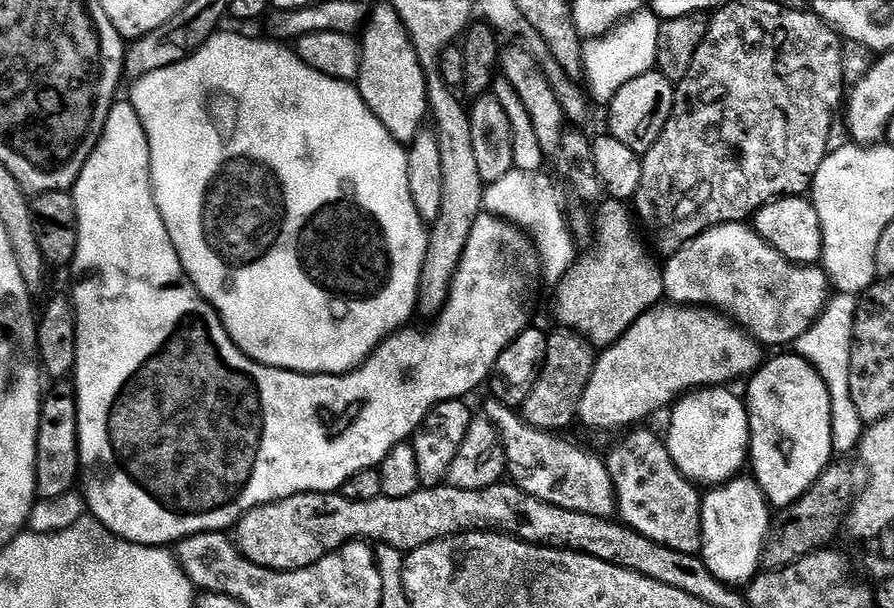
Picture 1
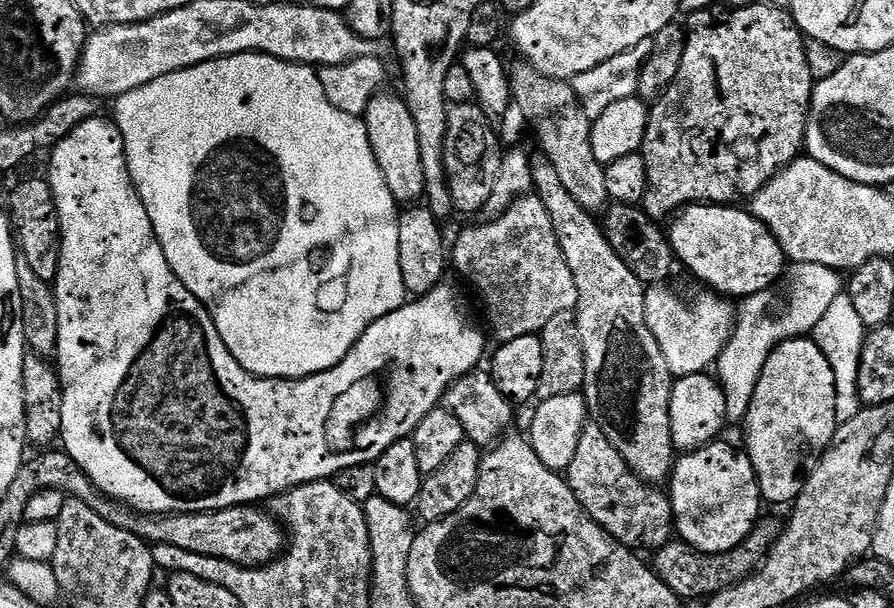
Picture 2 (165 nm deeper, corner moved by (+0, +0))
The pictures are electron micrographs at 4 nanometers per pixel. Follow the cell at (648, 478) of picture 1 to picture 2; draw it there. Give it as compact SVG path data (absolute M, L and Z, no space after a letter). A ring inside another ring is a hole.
M585 423L578 450L571 466L566 469L566 479L593 519L631 549L655 550L673 539L671 495L663 487L641 479L633 468L622 460L618 450L613 449L610 438L600 424Z

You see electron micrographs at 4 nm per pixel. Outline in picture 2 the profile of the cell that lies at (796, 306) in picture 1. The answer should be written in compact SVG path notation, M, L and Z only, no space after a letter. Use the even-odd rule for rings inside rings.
M668 286L649 287L645 294L645 322L655 334L658 346L676 378L707 373L732 336L737 318L737 313L732 312L733 301L712 290L706 292L693 304L679 300Z

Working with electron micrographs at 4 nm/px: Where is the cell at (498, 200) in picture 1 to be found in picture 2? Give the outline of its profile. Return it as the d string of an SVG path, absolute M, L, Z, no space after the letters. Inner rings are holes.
M521 195L507 211L488 221L492 222L468 226L459 234L458 240L450 248L450 264L483 295L482 302L497 343L537 335L549 324L551 318L577 309L580 289L564 260L548 208L539 195Z

